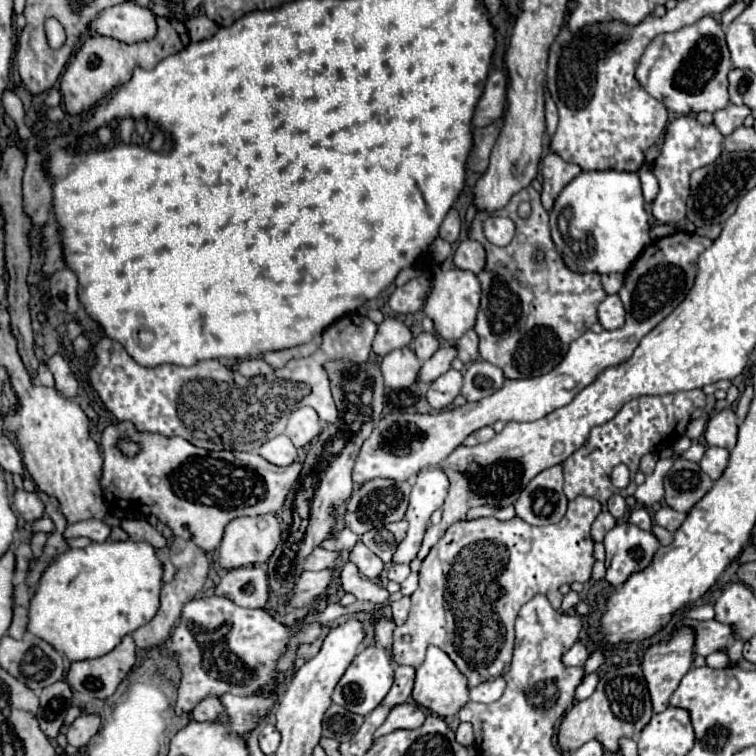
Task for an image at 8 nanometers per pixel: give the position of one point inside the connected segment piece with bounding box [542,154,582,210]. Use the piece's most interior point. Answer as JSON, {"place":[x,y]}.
{"place":[557,173]}

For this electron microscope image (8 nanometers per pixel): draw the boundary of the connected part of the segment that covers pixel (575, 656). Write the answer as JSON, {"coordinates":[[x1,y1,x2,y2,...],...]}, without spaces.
{"coordinates":[[576,642,576,644,562,656,564,666,578,666,578,668,584,668,586,660,588,660,588,650,586,650,586,646,580,644,580,642]]}

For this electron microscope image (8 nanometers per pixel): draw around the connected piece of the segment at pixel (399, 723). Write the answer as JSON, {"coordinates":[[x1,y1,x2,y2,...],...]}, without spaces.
{"coordinates":[[404,702,404,704,398,704,390,710,386,722,376,730,374,738,378,736,384,736,384,734,390,734,394,730,400,730,400,728,406,728,406,730,414,730,414,728,420,728,422,722,426,718,426,712,422,706,412,706,412,702]]}

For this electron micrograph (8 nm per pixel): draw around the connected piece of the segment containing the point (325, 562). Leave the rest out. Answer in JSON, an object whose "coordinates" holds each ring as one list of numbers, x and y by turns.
{"coordinates":[[314,548,302,562,304,570,324,570,334,568,338,564,338,552,328,552,322,548]]}

